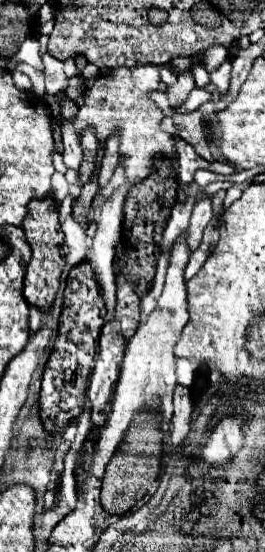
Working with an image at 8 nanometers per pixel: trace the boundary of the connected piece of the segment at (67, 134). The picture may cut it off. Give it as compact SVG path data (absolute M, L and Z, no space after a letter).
M61 120L59 124L61 124L61 130L63 130L63 144L65 144L63 158L65 158L65 166L71 168L71 170L79 170L83 152L81 152L81 146L77 144L79 140L75 138L73 124L71 124L71 120Z

